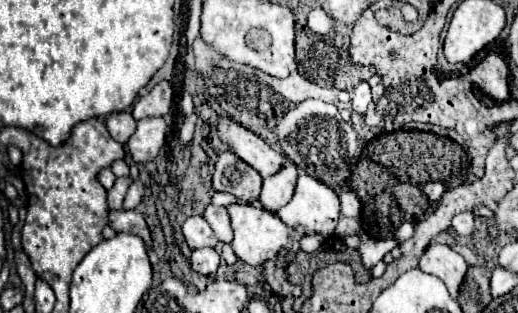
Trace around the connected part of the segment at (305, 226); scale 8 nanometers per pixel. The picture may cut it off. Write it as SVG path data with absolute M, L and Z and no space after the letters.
M298 174L298 184L294 198L278 210L284 224L304 234L332 236L338 224L340 200L332 188L310 178L308 174Z

